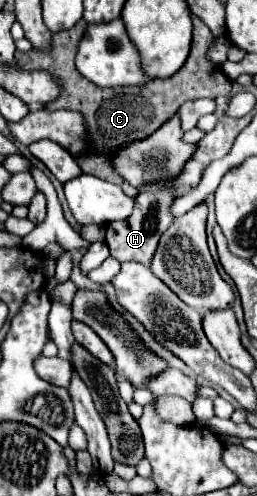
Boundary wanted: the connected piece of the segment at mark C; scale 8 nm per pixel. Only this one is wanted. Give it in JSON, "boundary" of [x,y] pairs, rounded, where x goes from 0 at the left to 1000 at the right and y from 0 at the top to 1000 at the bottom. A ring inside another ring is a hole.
{"boundary":[[[755,34],[747,42],[755,42],[747,103],[739,103],[716,135],[693,147],[677,147],[669,155],[599,159],[591,167],[576,167],[545,179],[389,179],[389,175],[358,171],[342,159],[311,155],[311,147],[296,147],[288,111],[296,111],[304,79],[327,71],[327,58],[335,58],[327,38],[311,38],[265,63],[202,67],[195,103],[125,99],[109,107],[62,107],[62,123],[78,127],[86,139],[101,139],[101,143],[179,139],[187,147],[202,147],[202,151],[218,151],[249,163],[233,196],[210,208],[179,212],[187,224],[280,220],[280,224],[311,224],[327,232],[335,252],[342,252],[342,268],[350,268],[350,288],[358,288],[358,308],[319,313],[304,321],[304,333],[327,349],[428,365],[428,313],[420,308],[436,300],[451,300],[482,288],[560,280],[560,276],[591,272],[591,264],[607,264],[630,248],[646,248],[700,220],[700,212],[732,200],[778,200],[778,196],[840,200],[848,192],[895,192],[895,179],[903,179],[895,159],[864,147],[864,139],[848,131],[833,131],[802,115],[809,99],[840,83],[833,71],[817,67],[817,58],[778,38]]]}

